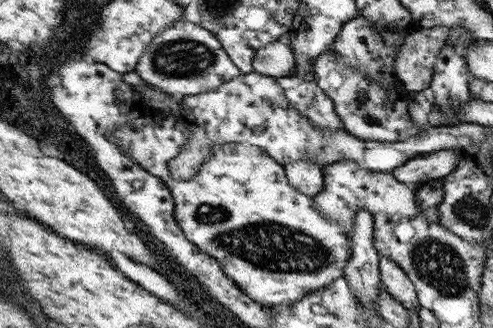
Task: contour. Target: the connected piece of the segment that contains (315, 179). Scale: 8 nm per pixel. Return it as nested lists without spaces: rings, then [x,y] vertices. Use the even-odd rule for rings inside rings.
[[[297,160],[283,166],[290,186],[298,189],[302,194],[315,196],[324,188],[323,166],[309,160]]]

